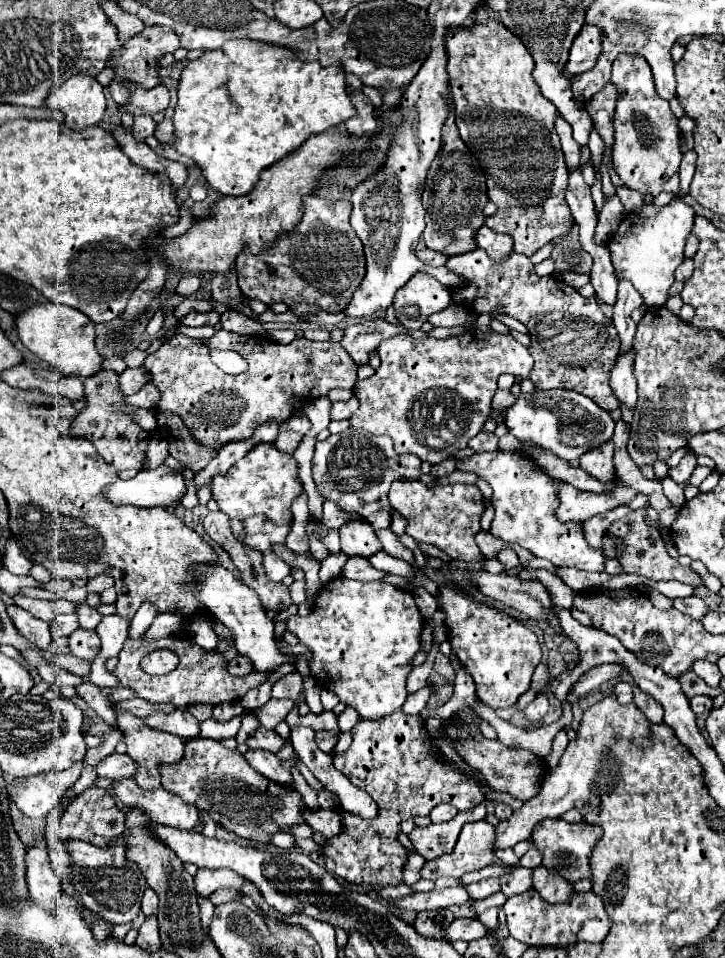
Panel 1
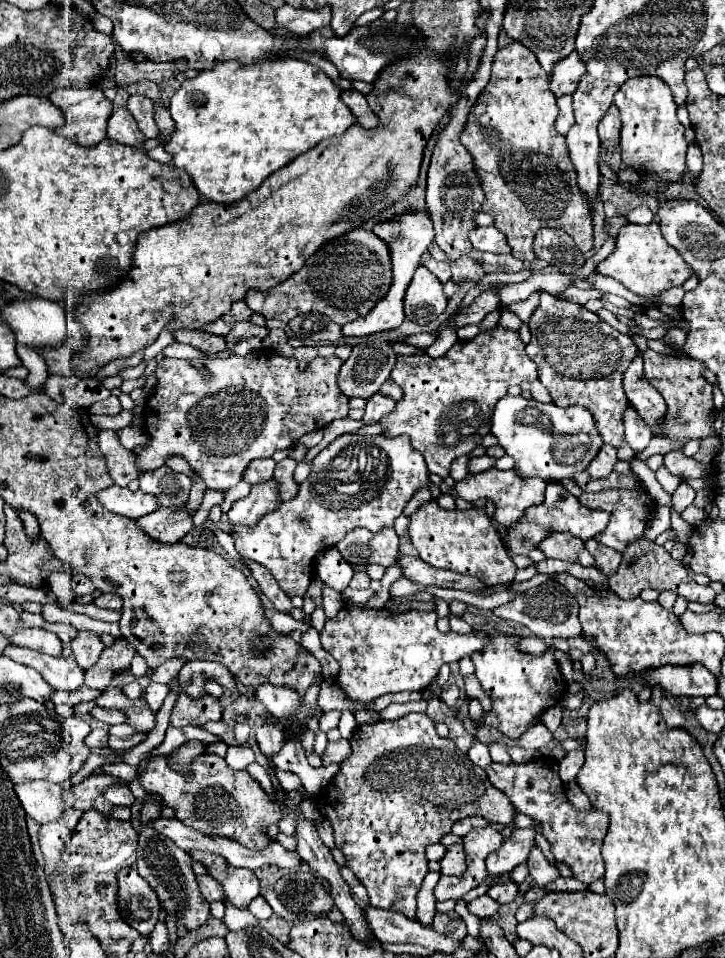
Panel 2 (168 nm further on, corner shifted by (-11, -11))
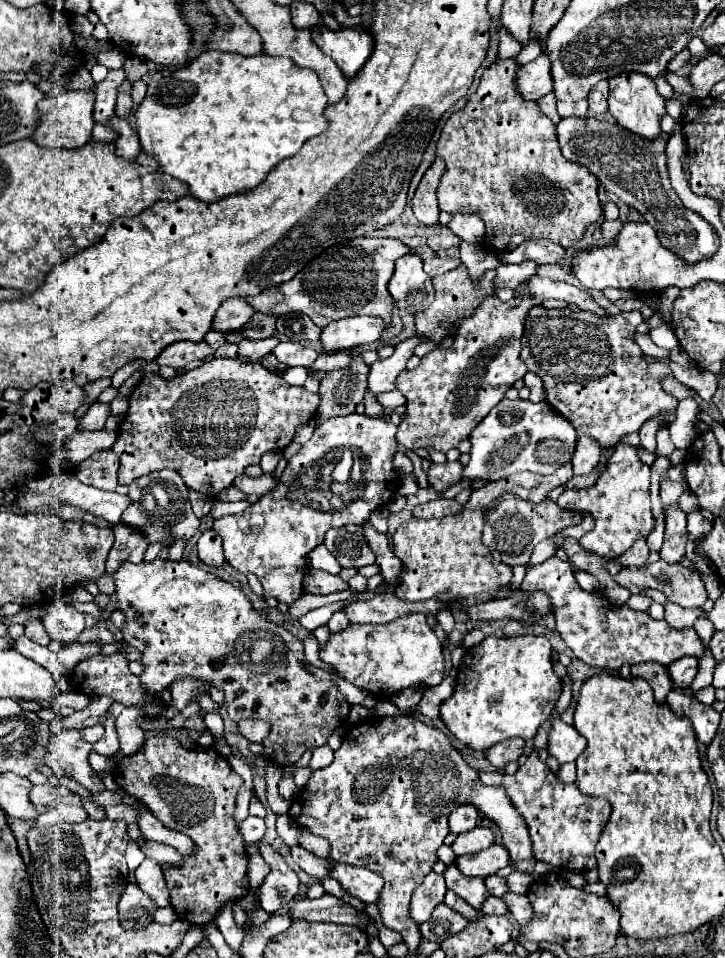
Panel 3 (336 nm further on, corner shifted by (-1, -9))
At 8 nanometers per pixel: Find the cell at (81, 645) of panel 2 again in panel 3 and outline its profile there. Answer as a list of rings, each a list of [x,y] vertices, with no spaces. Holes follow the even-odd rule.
[[[57,600],[49,606],[49,614],[41,618],[51,638],[73,642],[85,628],[85,618],[71,604]]]

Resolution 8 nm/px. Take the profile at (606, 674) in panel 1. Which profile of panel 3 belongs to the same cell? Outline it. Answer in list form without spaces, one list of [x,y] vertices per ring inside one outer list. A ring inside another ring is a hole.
[[[685,656],[685,658],[679,658],[679,660],[671,662],[669,672],[671,672],[671,680],[673,680],[675,688],[689,690],[691,682],[697,674],[697,658],[695,656]]]

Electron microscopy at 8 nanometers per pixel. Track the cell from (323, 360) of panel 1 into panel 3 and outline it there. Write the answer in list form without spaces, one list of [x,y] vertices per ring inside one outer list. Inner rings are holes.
[[[217,358],[217,360],[211,360],[195,370],[187,370],[183,374],[177,374],[173,380],[163,380],[159,374],[145,374],[143,380],[135,386],[135,390],[131,392],[129,396],[129,410],[127,410],[127,416],[121,420],[119,424],[119,434],[117,434],[117,440],[115,444],[111,446],[111,450],[119,456],[119,484],[125,484],[129,486],[133,480],[137,480],[139,476],[145,476],[153,470],[163,470],[163,468],[171,468],[175,472],[179,472],[179,476],[183,478],[183,482],[187,484],[187,488],[199,492],[199,494],[205,494],[207,498],[215,500],[219,492],[223,492],[225,488],[229,488],[233,484],[233,480],[237,476],[243,474],[243,470],[251,464],[259,464],[261,456],[269,450],[283,450],[291,444],[293,440],[293,434],[295,434],[295,428],[299,424],[305,424],[309,422],[313,416],[315,416],[315,408],[319,406],[319,394],[311,394],[307,392],[303,386],[289,386],[281,376],[277,376],[275,372],[263,368],[261,364],[241,364],[233,358]]]

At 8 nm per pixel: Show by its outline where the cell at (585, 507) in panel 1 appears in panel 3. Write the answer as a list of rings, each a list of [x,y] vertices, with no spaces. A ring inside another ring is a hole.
[[[513,494],[499,496],[487,510],[485,510],[485,526],[483,526],[483,544],[489,548],[491,556],[503,564],[509,566],[527,566],[533,548],[559,532],[567,526],[575,526],[581,522],[581,516],[577,512],[561,510],[555,502],[543,500],[541,504],[533,504],[529,500],[521,500]]]

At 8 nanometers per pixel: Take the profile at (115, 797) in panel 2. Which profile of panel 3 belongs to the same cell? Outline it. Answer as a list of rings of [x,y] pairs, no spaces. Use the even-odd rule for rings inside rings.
[[[69,730],[51,736],[45,752],[45,762],[53,772],[63,770],[71,780],[85,786],[89,792],[99,792],[99,774],[87,764],[91,744],[79,744],[79,730]]]

